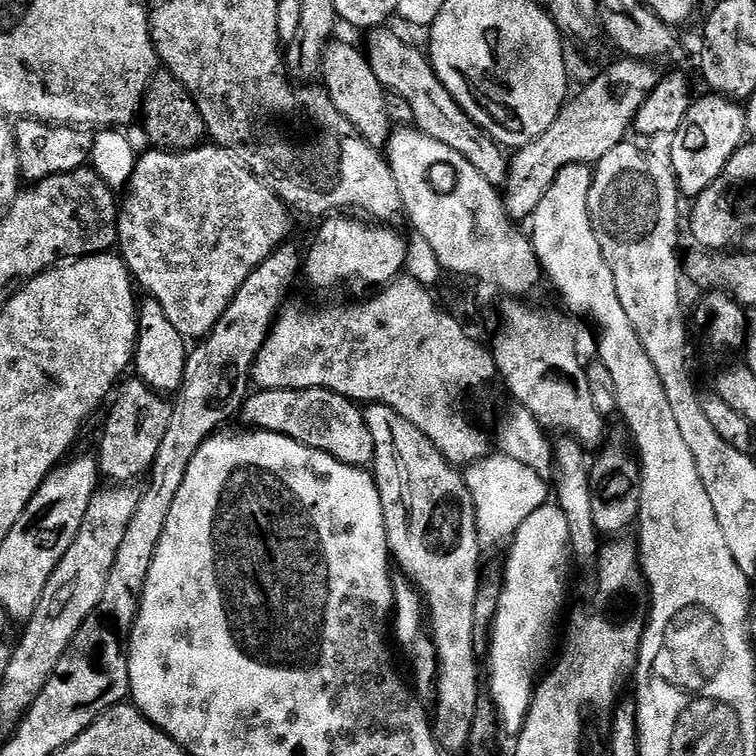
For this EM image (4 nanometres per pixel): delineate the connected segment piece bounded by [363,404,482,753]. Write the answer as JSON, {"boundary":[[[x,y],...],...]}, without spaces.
{"boundary":[[[369,404],[363,413],[368,432],[374,434],[374,475],[380,491],[388,550],[395,567],[397,564],[405,572],[401,573],[416,585],[424,598],[426,624],[430,629],[432,645],[436,647],[436,712],[434,708],[432,732],[436,735],[436,743],[445,753],[460,752],[463,748],[465,751],[469,747],[468,739],[474,726],[476,707],[482,699],[482,668],[476,665],[478,653],[474,646],[474,598],[478,598],[482,571],[475,504],[464,480],[464,472],[451,464],[422,430],[406,422],[402,414],[385,404]]]}

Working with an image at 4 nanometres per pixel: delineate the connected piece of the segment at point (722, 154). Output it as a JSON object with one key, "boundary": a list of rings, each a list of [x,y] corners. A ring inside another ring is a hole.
{"boundary":[[[707,95],[701,100],[696,98],[691,101],[682,124],[670,136],[670,142],[672,142],[670,167],[676,176],[676,187],[680,189],[680,195],[684,198],[695,198],[698,194],[702,194],[702,190],[706,190],[706,186],[710,186],[710,182],[714,182],[714,178],[718,178],[718,174],[722,174],[726,162],[730,162],[732,155],[746,140],[748,123],[744,117],[745,109],[739,103],[729,100],[727,96]]]}

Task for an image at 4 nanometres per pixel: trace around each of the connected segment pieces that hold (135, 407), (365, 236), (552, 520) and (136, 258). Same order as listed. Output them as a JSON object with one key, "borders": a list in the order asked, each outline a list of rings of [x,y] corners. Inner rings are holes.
{"borders":[[[[138,378],[131,379],[125,379],[115,389],[112,409],[104,420],[104,433],[100,436],[100,474],[107,479],[109,476],[112,482],[136,482],[140,475],[141,479],[151,469],[158,446],[162,446],[162,437],[170,427],[171,403]]],[[[333,214],[319,221],[320,229],[312,240],[302,264],[302,276],[312,288],[328,292],[331,288],[372,288],[379,290],[405,271],[408,244],[392,226],[373,226],[363,219],[351,220],[348,214]]],[[[547,502],[534,510],[522,526],[518,526],[510,541],[512,549],[508,552],[508,564],[503,565],[504,589],[496,616],[492,619],[486,653],[486,686],[492,690],[490,694],[497,710],[499,727],[503,731],[505,728],[512,738],[519,736],[522,730],[532,706],[538,673],[545,667],[544,659],[552,648],[556,615],[568,588],[569,542],[566,514],[562,514],[555,503]]],[[[204,142],[201,143],[199,148],[191,148],[185,152],[149,150],[137,159],[134,174],[130,178],[127,189],[122,196],[122,203],[118,208],[118,219],[120,221],[118,226],[118,234],[120,235],[118,252],[124,263],[128,265],[128,271],[132,273],[135,283],[141,289],[144,287],[148,291],[147,295],[151,299],[157,300],[162,306],[162,310],[166,310],[166,318],[170,318],[170,326],[174,326],[174,330],[178,330],[185,338],[192,338],[192,336],[203,338],[212,331],[213,326],[218,322],[218,318],[222,318],[226,306],[230,306],[234,294],[238,294],[242,282],[246,282],[248,275],[259,264],[266,262],[266,258],[270,258],[270,254],[291,237],[288,236],[292,232],[291,215],[293,216],[293,213],[288,205],[283,203],[279,196],[274,195],[264,181],[257,178],[233,152],[227,152],[225,148],[221,148],[215,143]]]]}

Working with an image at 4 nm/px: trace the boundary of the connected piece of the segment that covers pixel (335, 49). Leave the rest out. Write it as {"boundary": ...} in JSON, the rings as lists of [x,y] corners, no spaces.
{"boundary":[[[339,38],[333,39],[324,51],[324,67],[322,69],[322,87],[328,91],[330,102],[350,122],[356,133],[371,148],[383,149],[390,135],[388,118],[388,96],[386,90],[374,78],[374,70],[368,65],[368,57],[352,44]]]}

